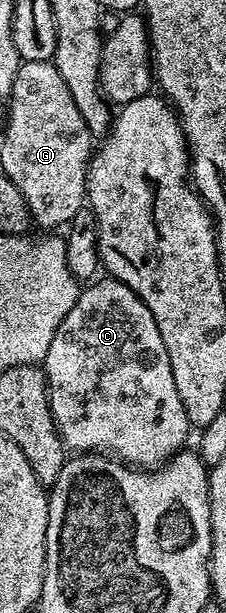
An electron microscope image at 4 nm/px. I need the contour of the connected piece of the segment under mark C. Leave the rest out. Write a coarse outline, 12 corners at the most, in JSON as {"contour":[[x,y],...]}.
{"contour":[[80,289],[41,369],[68,451],[162,466],[189,423],[153,312]]}

